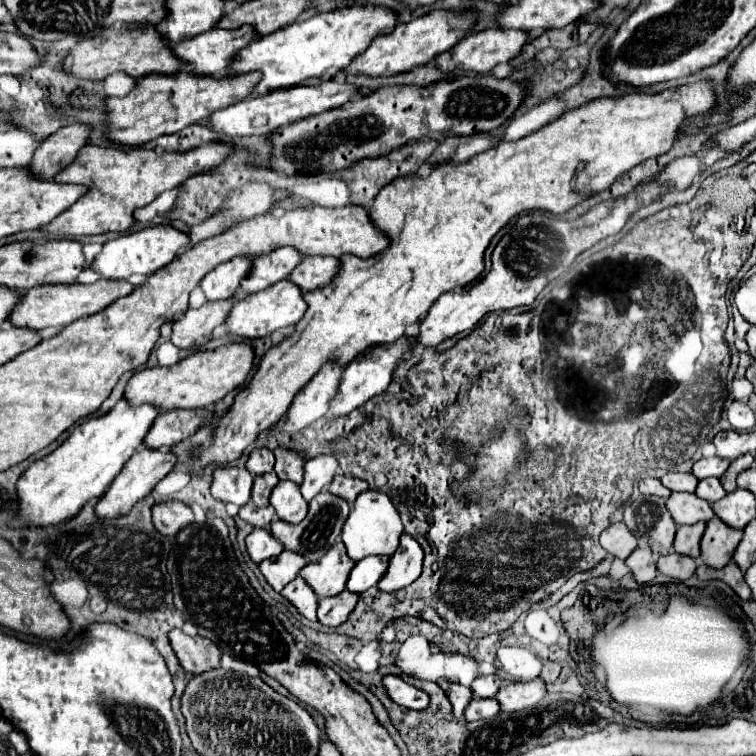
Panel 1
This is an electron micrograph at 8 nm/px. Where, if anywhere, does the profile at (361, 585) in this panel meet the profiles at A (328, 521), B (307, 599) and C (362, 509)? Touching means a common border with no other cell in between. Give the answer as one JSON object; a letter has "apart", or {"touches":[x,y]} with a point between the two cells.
{"A":"apart","B":"apart","C":{"touches":[371,555]}}

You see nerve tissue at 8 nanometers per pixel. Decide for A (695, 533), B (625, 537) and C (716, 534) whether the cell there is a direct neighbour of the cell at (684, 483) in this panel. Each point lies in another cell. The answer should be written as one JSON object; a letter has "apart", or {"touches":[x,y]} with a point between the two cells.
{"A":"apart","B":"apart","C":"apart"}

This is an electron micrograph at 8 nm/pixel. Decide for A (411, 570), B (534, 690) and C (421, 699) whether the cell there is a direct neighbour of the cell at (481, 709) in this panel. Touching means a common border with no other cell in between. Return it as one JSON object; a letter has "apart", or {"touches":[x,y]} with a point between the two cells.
{"A":"apart","B":{"touches":[498,704]},"C":"apart"}

